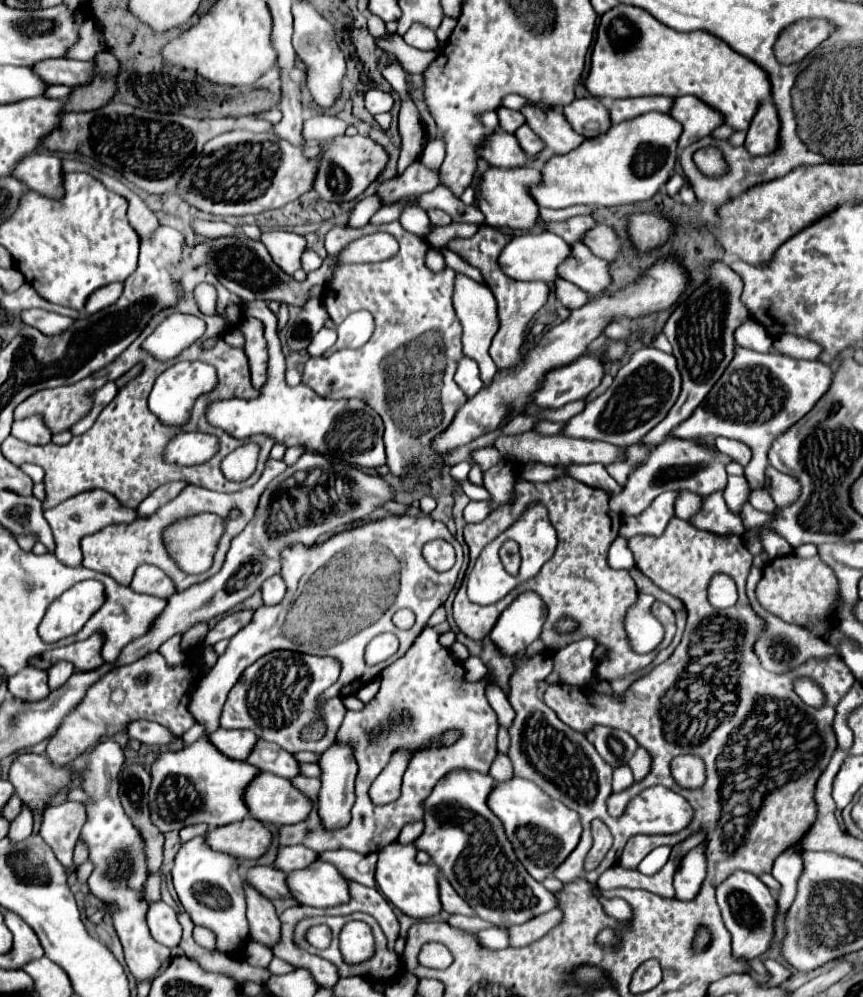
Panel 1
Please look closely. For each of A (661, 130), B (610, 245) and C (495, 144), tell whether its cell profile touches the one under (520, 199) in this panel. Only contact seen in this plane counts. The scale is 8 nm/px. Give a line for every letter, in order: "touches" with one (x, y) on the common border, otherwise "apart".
A: touches (535, 185)
B: apart
C: touches (513, 167)

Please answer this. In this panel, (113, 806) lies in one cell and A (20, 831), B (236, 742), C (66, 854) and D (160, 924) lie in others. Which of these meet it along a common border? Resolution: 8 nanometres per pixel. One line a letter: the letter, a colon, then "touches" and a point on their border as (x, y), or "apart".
A: apart
B: apart
C: touches (85, 821)
D: touches (149, 930)

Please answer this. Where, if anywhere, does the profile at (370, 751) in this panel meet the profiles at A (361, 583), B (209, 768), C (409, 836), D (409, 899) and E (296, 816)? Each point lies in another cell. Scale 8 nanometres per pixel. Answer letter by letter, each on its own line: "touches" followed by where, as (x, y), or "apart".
A: touches (403, 655)
B: apart
C: touches (405, 825)
D: touches (387, 845)
E: touches (298, 823)

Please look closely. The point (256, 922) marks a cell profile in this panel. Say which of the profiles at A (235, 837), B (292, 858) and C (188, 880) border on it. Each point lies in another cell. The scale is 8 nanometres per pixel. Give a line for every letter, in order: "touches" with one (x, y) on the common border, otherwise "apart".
A: apart
B: apart
C: touches (245, 910)

